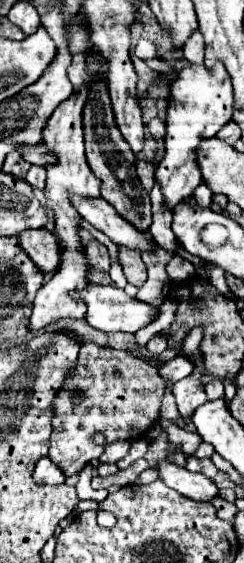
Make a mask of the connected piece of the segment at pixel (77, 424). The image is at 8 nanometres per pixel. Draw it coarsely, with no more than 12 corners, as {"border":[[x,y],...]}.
{"border":[[81,346],[55,398],[49,458],[79,474],[141,440],[165,394],[155,366]]}

